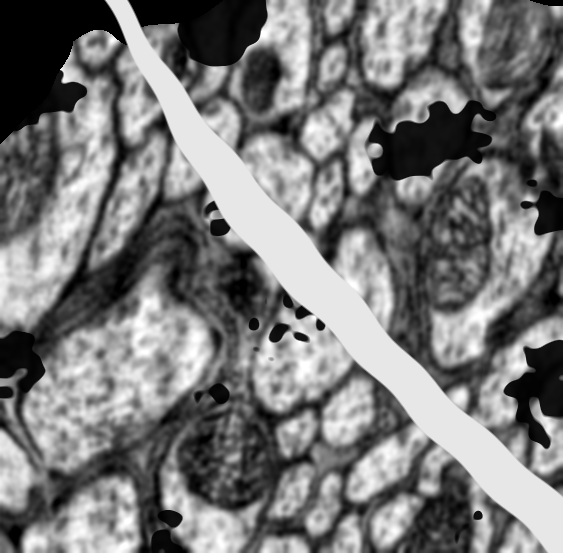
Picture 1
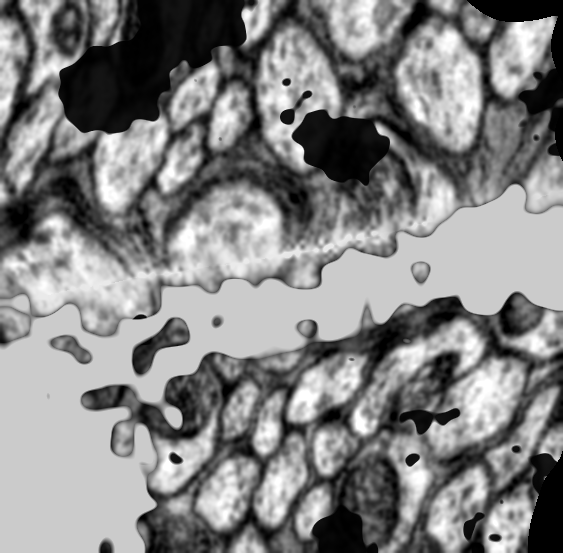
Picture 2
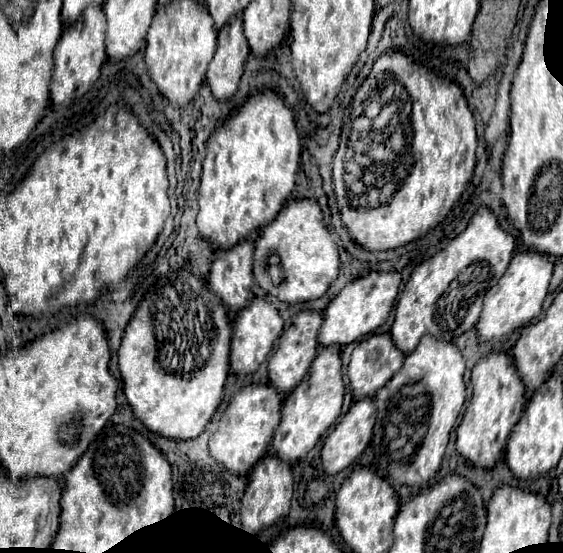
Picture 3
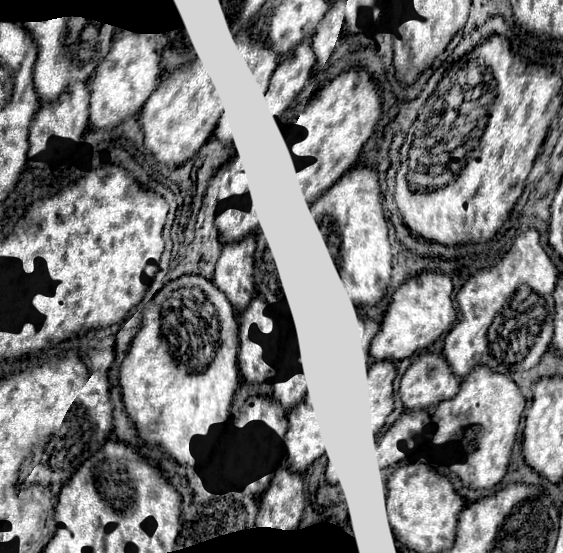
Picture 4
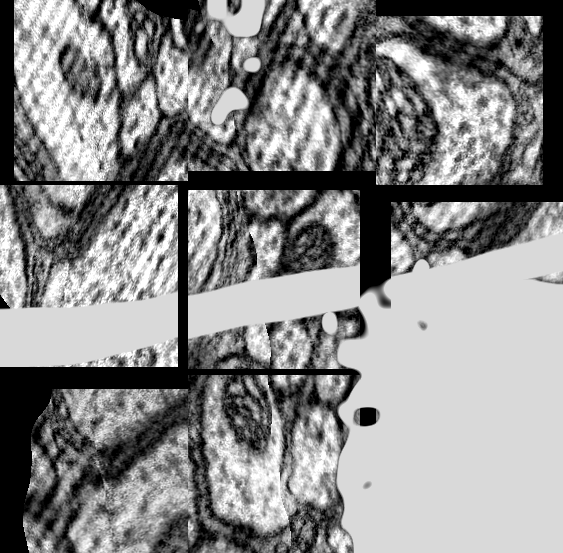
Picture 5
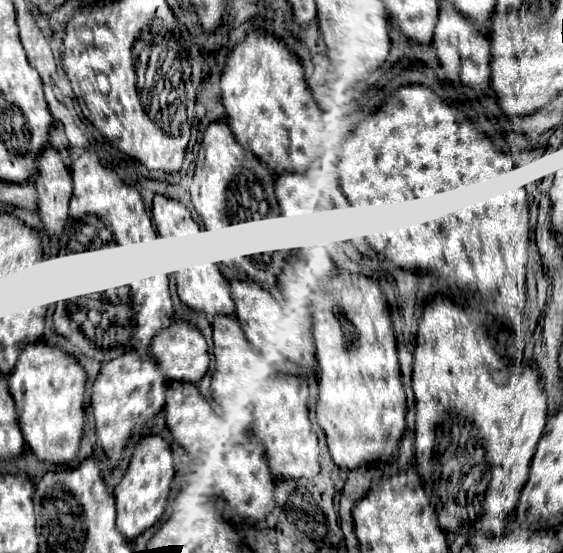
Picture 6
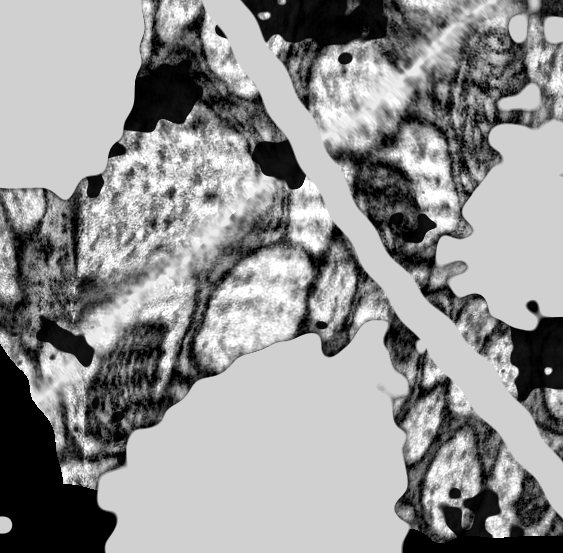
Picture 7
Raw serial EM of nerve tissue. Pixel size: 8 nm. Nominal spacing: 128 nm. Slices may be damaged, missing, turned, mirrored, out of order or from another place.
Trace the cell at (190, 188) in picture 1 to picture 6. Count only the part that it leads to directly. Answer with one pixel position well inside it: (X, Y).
(413, 2)

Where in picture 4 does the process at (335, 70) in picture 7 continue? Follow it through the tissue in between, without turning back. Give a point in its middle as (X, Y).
(319, 142)

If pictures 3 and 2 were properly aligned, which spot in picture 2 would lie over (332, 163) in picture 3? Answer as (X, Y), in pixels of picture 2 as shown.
(330, 216)

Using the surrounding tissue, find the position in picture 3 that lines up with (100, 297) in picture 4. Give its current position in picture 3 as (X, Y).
(110, 232)

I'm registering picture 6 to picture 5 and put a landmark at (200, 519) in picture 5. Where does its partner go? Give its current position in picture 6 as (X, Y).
(415, 461)

